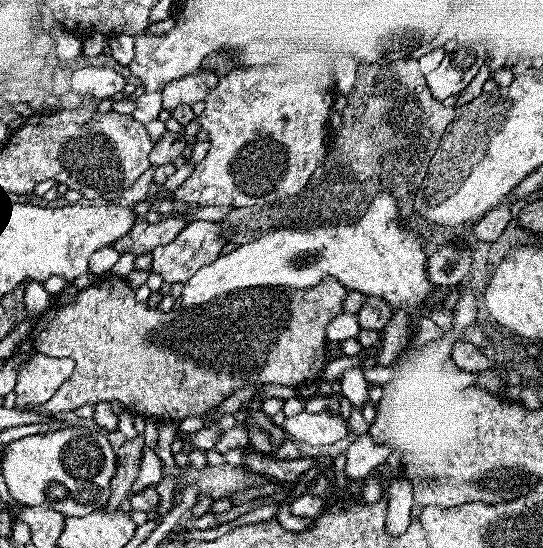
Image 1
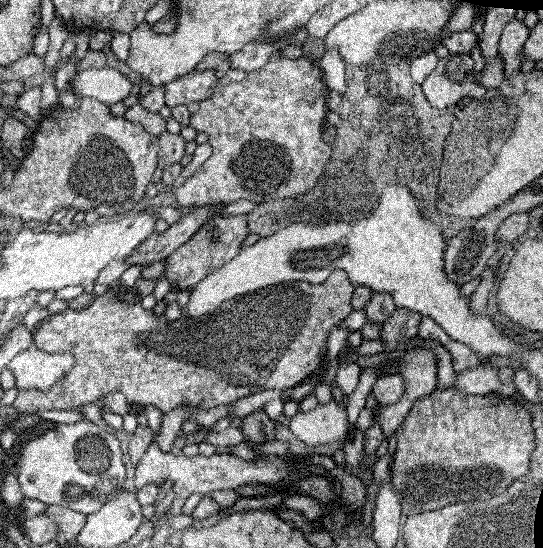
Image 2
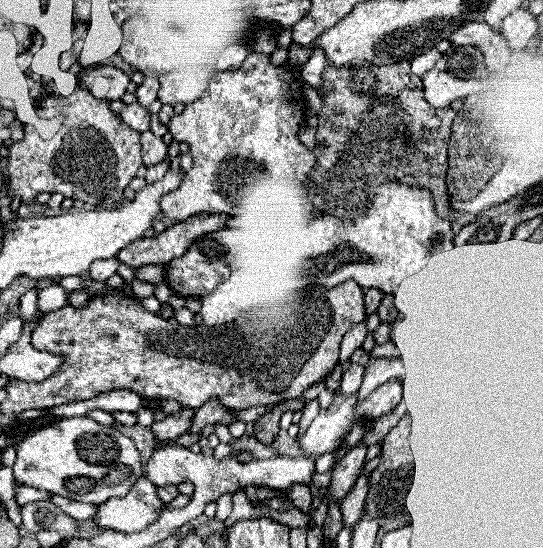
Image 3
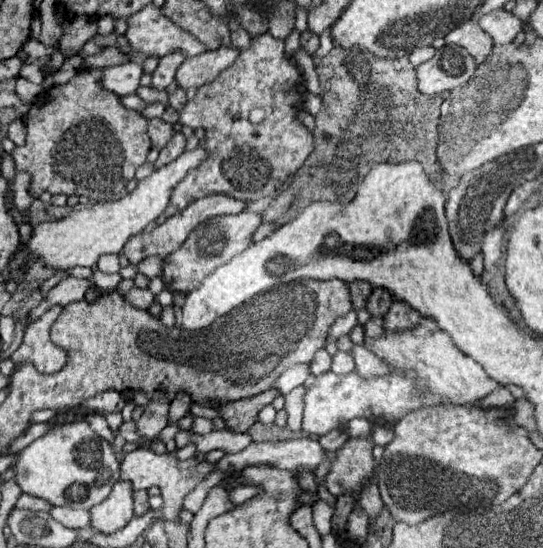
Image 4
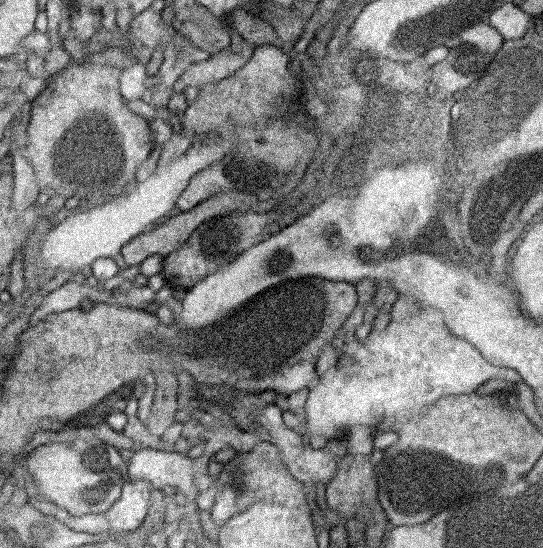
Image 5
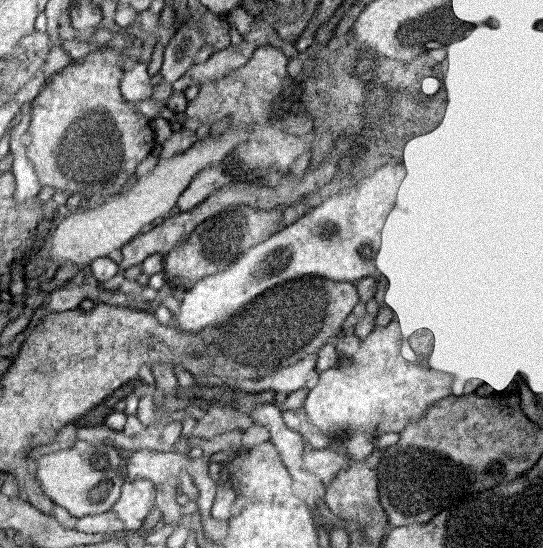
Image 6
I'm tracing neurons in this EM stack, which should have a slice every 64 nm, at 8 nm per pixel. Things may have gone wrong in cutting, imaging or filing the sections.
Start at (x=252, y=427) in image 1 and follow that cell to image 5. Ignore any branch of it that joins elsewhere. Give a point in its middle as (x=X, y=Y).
(x=243, y=407)

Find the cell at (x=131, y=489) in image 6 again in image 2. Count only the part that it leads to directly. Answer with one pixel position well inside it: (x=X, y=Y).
(x=117, y=522)

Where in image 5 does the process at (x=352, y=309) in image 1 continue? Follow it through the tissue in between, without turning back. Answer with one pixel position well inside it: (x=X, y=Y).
(x=366, y=288)

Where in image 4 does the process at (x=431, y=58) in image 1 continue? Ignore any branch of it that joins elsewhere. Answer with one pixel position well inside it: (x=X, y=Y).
(x=417, y=59)

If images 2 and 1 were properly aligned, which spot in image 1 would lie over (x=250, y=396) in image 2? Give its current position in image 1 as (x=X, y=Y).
(x=244, y=394)

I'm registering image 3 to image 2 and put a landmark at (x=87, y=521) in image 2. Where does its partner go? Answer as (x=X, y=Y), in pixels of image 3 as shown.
(x=87, y=511)

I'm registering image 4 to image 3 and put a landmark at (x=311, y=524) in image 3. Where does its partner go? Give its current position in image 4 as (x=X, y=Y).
(x=319, y=498)

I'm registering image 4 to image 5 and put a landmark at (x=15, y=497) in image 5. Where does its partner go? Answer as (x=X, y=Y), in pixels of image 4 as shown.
(x=9, y=492)

